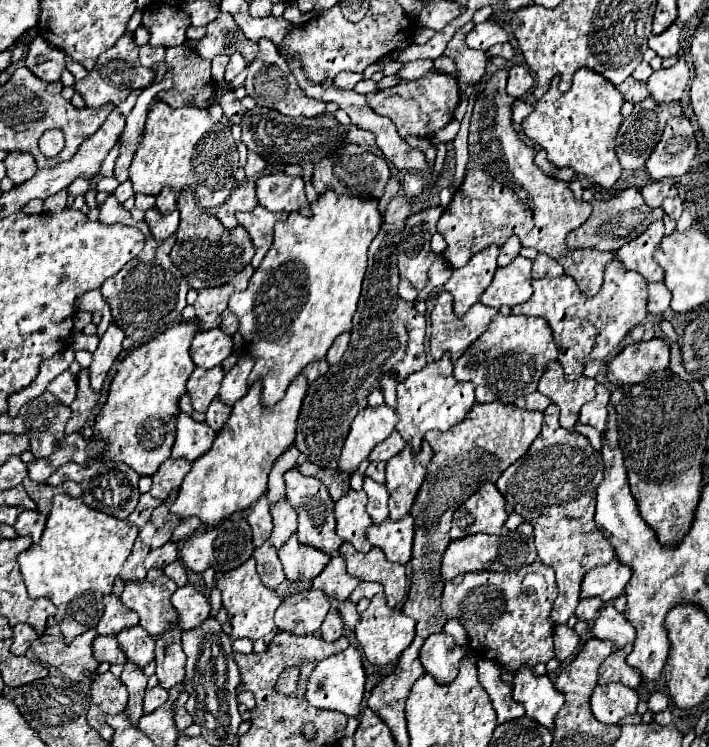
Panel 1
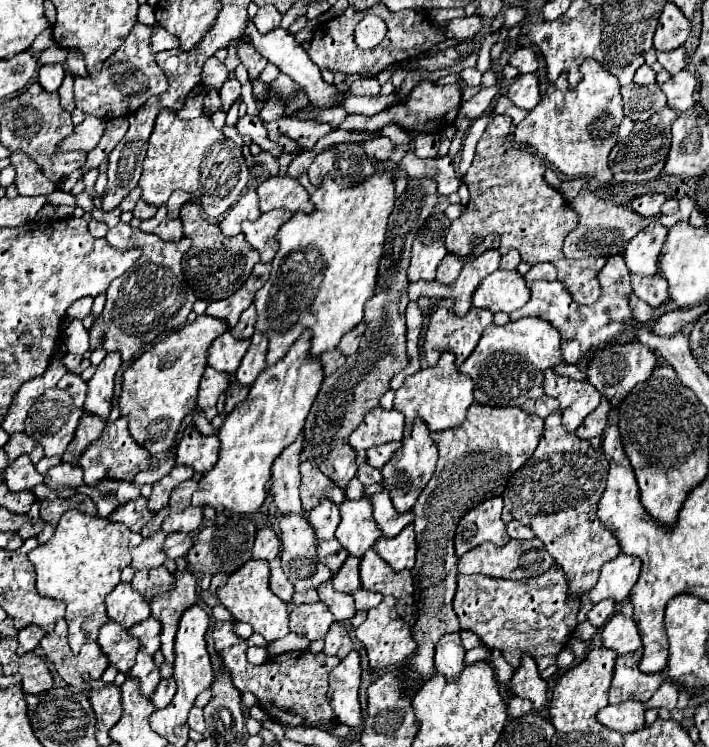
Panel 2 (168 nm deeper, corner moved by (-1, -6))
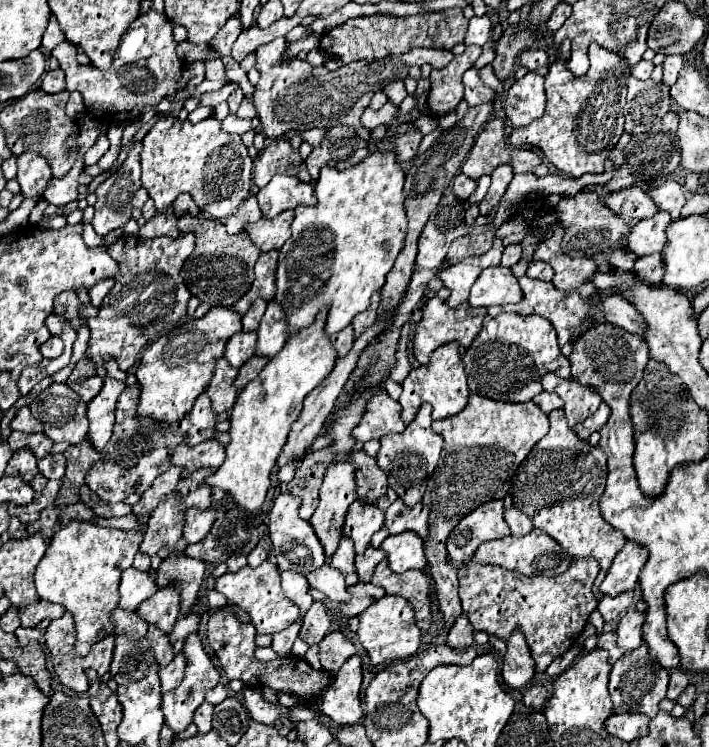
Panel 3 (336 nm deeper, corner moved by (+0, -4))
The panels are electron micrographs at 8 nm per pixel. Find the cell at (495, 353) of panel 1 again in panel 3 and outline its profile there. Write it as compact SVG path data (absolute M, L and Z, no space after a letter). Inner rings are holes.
M500 313L496 317L486 315L484 325L480 329L480 333L476 335L476 339L472 341L472 345L468 347L466 355L464 355L464 365L466 365L466 375L468 375L468 387L472 393L496 399L496 401L512 401L512 403L526 403L532 401L534 395L542 393L542 375L546 373L558 373L560 369L560 359L562 359L562 351L558 347L556 341L556 331L550 325L550 321L546 321L544 317L534 317L534 315L514 315L514 313Z

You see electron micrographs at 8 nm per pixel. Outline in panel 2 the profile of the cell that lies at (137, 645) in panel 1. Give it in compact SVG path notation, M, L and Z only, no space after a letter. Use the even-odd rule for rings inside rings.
M149 617L143 623L135 625L129 629L129 633L139 639L141 647L145 647L149 651L149 655L155 655L159 651L159 621Z

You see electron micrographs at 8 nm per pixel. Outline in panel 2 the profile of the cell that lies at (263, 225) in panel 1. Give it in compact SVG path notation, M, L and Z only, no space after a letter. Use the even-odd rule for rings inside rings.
M275 209L271 213L263 213L257 221L243 221L241 231L245 233L247 241L251 243L253 249L259 251L261 263L271 263L275 253L277 253L277 229L291 219L291 211Z

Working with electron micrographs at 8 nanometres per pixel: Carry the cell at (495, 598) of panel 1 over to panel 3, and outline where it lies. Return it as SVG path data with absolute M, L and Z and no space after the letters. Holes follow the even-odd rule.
M594 557L574 559L568 571L554 577L524 577L498 565L468 563L458 569L462 609L476 631L486 631L502 639L508 639L512 631L522 631L536 661L536 673L544 673L558 655L574 645L590 613L596 609L598 599L592 593L592 585L598 573Z

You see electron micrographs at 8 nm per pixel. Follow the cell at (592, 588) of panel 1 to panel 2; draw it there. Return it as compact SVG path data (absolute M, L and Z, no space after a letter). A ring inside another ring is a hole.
M619 555L613 561L605 563L601 569L597 585L589 591L591 603L599 603L601 599L613 599L615 603L621 603L629 597L631 587L639 579L641 561L637 557Z

